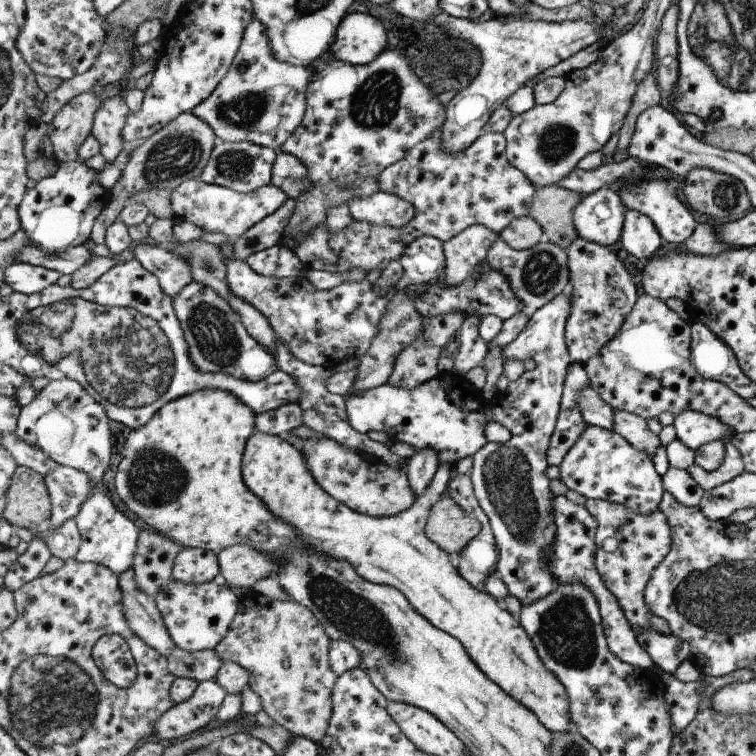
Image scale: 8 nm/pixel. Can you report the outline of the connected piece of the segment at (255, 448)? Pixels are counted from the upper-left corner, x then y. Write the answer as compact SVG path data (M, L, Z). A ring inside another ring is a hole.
M256 430L246 446L242 473L247 486L262 498L280 519L285 519L295 526L300 537L303 537L308 545L314 546L334 559L349 561L363 578L371 582L388 584L402 590L422 615L426 615L442 631L455 635L463 646L466 646L470 657L478 663L487 678L502 687L517 702L523 703L523 706L534 711L552 733L567 733L574 729L568 690L560 678L546 667L522 623L493 595L477 590L467 582L458 571L458 567L451 564L449 553L427 536L426 524L429 522L431 508L442 499L443 492L448 490L455 475L451 465L440 465L430 488L417 498L414 505L405 512L390 517L372 517L354 511L323 490L314 477L303 450L286 436Z

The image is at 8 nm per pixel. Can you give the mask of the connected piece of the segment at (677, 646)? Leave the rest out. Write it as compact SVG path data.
M649 630L635 636L652 664L662 673L673 675L675 668L690 657L689 644L675 635L662 635Z

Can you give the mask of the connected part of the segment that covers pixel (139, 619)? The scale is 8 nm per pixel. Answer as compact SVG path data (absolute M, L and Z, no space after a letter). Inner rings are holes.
M134 569L122 572L119 577L123 598L123 614L131 628L155 650L168 656L177 648L155 597L139 588Z

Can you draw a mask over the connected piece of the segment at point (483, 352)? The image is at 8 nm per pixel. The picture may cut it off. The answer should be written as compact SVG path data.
M477 315L467 317L460 330L460 348L454 359L456 372L464 375L475 366L483 365L489 350L488 342L481 336L481 321Z

